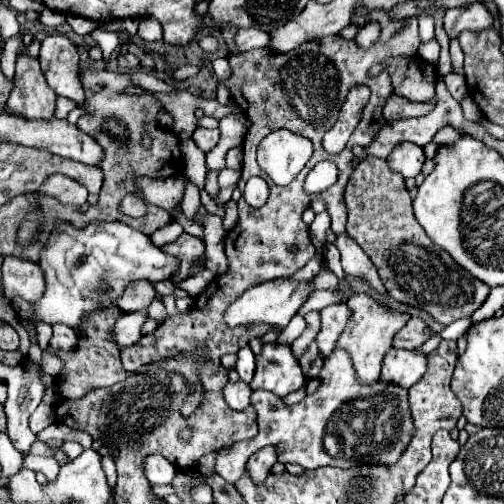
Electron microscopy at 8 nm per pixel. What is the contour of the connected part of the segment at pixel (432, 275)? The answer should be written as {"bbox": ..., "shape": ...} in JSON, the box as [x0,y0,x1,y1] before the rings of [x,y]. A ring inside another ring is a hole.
{"bbox":[346,158,490,326],"shape":[[[364,158],[356,170],[352,172],[352,178],[346,184],[346,206],[348,206],[348,226],[346,232],[358,242],[358,246],[368,254],[368,258],[374,262],[380,280],[384,282],[388,294],[408,306],[420,308],[428,312],[436,322],[448,326],[458,318],[470,318],[476,308],[482,306],[486,300],[490,286],[474,278],[468,270],[458,266],[452,256],[436,246],[424,232],[424,228],[416,222],[412,212],[412,198],[404,186],[404,178],[390,170],[388,162],[384,158]]]}

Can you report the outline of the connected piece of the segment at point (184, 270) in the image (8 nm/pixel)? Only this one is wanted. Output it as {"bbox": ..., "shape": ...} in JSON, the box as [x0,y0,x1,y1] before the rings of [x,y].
{"bbox":[162,234,204,280],"shape":[[[182,234],[178,240],[174,240],[172,244],[162,248],[168,254],[174,254],[180,258],[180,272],[174,276],[174,280],[184,280],[188,278],[188,270],[192,268],[194,260],[204,252],[204,242],[190,236],[190,234]]]}

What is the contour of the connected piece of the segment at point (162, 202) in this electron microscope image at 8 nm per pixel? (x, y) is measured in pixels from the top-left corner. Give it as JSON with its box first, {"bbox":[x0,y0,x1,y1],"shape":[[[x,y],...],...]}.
{"bbox":[136,176,186,214],"shape":[[[170,176],[166,180],[152,180],[152,178],[140,178],[136,182],[136,188],[142,192],[142,198],[148,204],[156,204],[170,214],[180,212],[180,202],[186,190],[186,180],[182,176]]]}

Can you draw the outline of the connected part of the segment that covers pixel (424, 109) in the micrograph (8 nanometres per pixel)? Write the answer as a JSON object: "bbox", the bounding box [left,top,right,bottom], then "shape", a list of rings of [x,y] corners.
{"bbox":[382,94,434,121],"shape":[[[392,94],[387,99],[382,113],[384,117],[387,117],[387,121],[394,121],[424,116],[432,108],[434,108],[434,100],[428,102],[428,104],[414,104],[414,102],[408,102],[406,98],[400,98],[400,96]]]}

